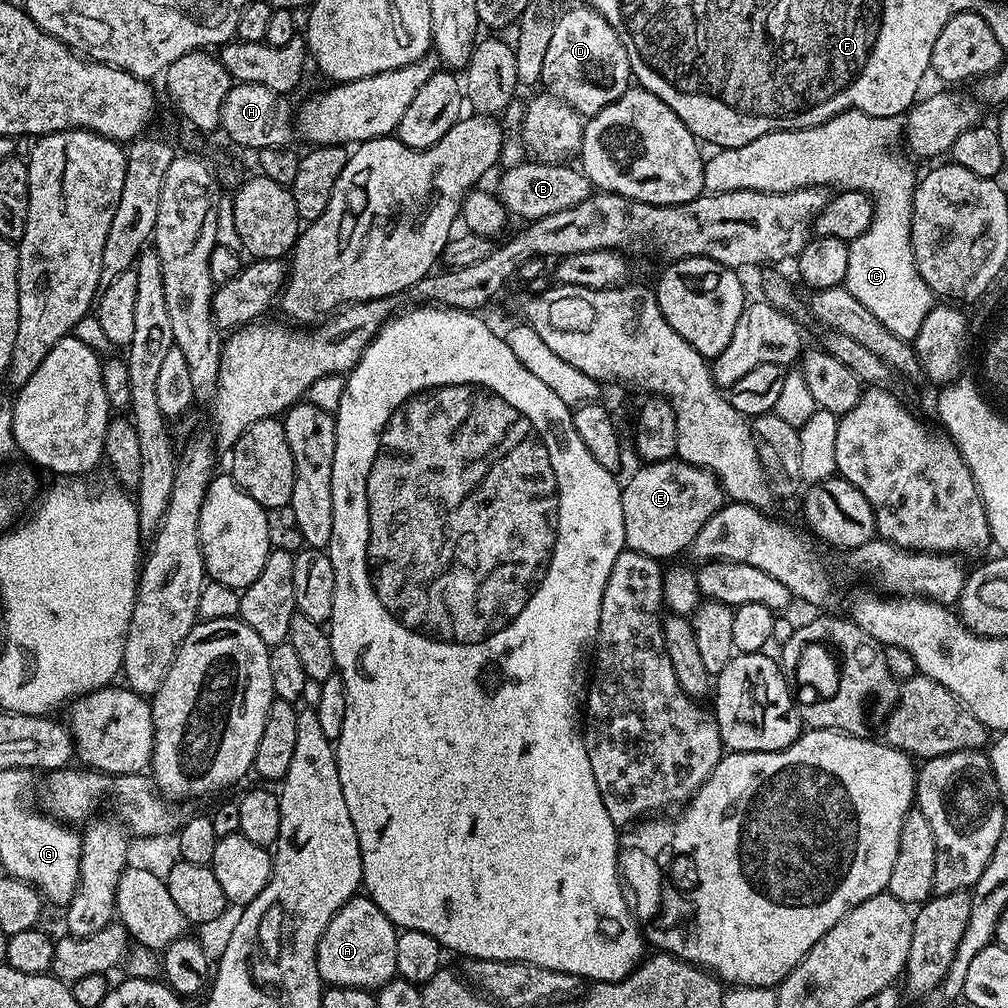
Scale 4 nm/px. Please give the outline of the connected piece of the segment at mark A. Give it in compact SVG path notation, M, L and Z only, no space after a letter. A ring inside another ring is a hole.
M357 894L345 902L342 910L330 918L330 926L318 942L318 974L325 985L334 988L367 988L379 990L383 984L397 979L398 942L396 925L378 910L367 895Z

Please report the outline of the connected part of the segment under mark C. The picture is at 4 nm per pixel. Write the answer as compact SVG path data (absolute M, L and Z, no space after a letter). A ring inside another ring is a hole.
M851 108L849 112L843 112L842 114L838 114L834 118L830 118L826 122L822 122L818 126L814 126L813 128L799 128L798 130L786 130L785 132L771 132L770 134L762 134L762 138L754 138L754 142L746 142L746 146L738 146L737 148L721 148L719 150L713 151L713 156L710 155L705 159L704 162L704 186L705 189L709 193L715 194L717 192L733 192L734 190L754 190L756 192L793 192L794 190L798 190L799 188L824 188L825 186L829 186L828 184L837 184L835 187L840 190L851 190L854 192L864 192L867 196L872 198L872 221L870 222L870 226L866 230L866 234L862 234L858 238L854 238L850 241L848 249L850 250L850 266L848 267L848 278L846 281L846 287L850 290L850 294L854 294L854 298L858 298L858 302L862 302L862 306L866 306L866 310L870 310L870 314L874 314L874 318L878 318L878 322L882 322L891 330L894 334L898 334L898 338L902 338L903 340L907 340L909 342L915 341L916 335L918 334L918 326L922 326L922 318L926 318L926 314L930 314L930 310L934 307L934 294L930 290L930 286L926 286L926 282L920 275L918 274L918 270L916 269L916 259L914 258L914 254L912 253L912 195L916 193L916 186L918 183L918 172L915 172L912 169L913 161L909 159L907 155L903 151L896 152L896 147L902 144L902 124L899 119L895 116L871 116L870 114L866 114L865 112L859 112L858 110L854 110Z

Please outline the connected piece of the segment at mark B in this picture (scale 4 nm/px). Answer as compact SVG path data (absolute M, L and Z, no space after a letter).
M518 163L502 172L504 177L500 180L498 197L513 217L521 216L524 222L546 218L550 214L570 210L570 206L578 206L578 202L586 202L586 198L593 195L594 189L588 177L579 167L571 168L571 163L528 163Z

